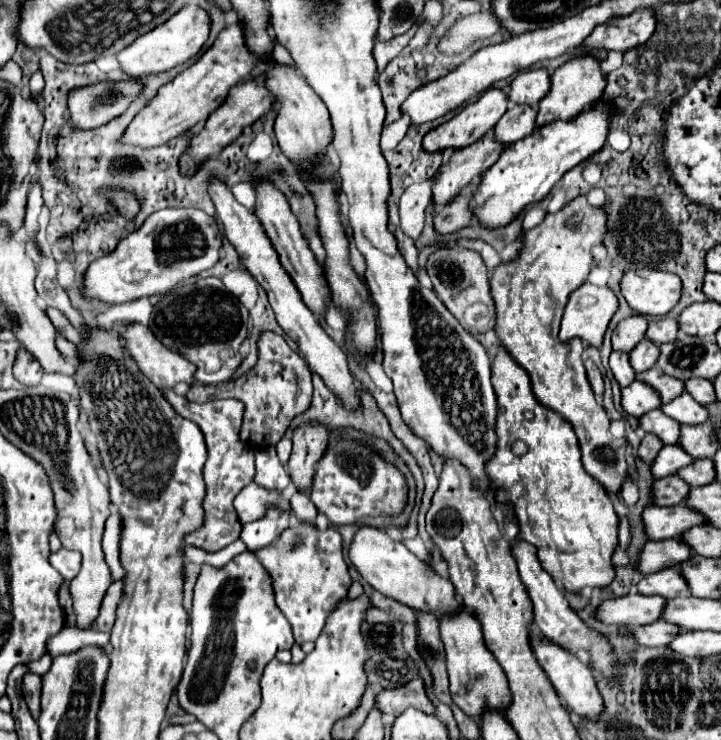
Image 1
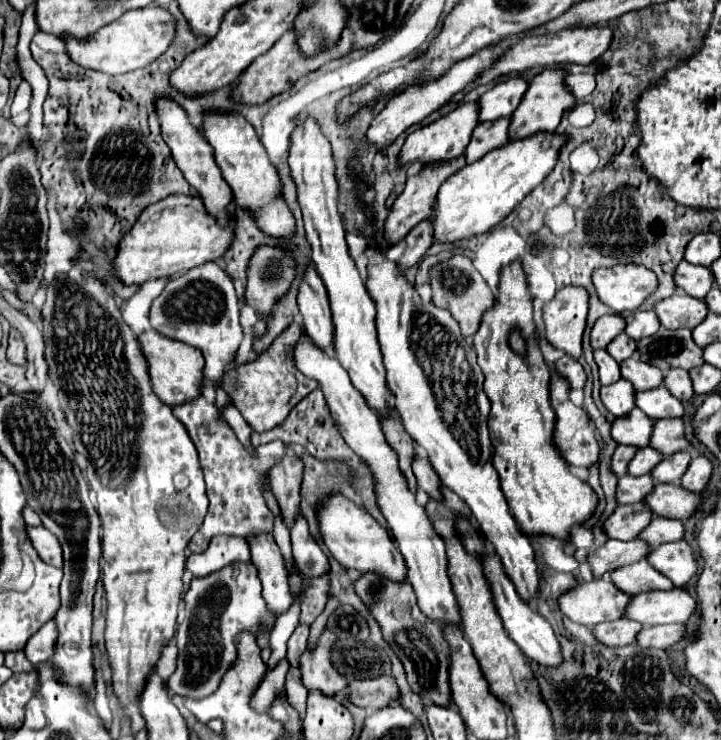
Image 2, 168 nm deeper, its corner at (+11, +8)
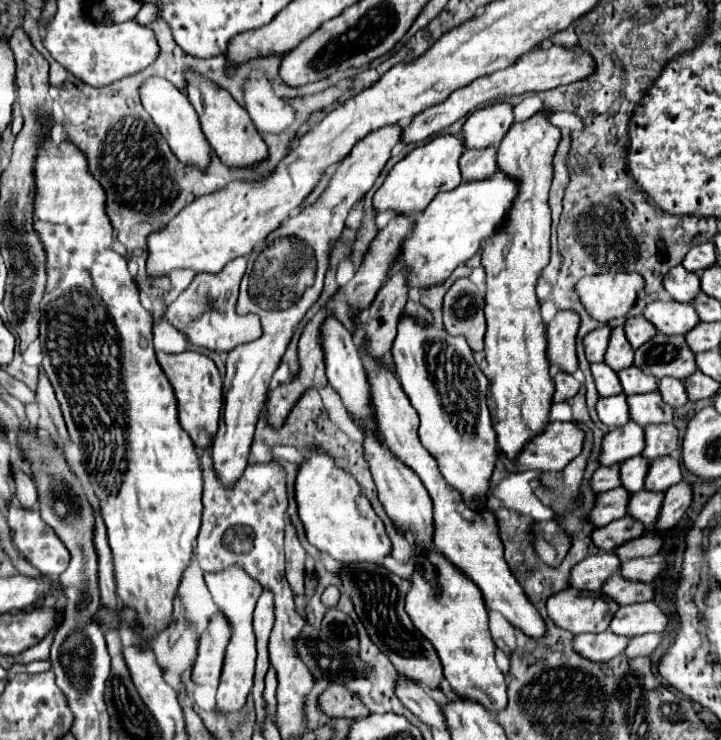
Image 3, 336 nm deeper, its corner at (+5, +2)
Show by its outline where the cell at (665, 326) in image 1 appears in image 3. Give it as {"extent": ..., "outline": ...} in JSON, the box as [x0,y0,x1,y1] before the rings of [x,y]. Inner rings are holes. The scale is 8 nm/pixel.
{"extent":[625,316,657,350],"outline":[[[633,316],[633,318],[627,318],[625,320],[625,336],[629,340],[629,344],[633,346],[633,350],[637,350],[641,344],[649,342],[657,330],[651,322],[647,322],[643,316]]]}

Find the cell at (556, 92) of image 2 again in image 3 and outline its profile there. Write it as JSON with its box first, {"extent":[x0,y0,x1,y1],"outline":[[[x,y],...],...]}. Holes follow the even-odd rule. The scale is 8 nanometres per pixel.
{"extent":[481,112,559,460],"outline":[[[537,112],[529,120],[513,124],[503,142],[497,146],[497,168],[519,184],[519,192],[505,224],[489,240],[485,240],[481,252],[481,264],[487,272],[487,406],[493,430],[497,432],[497,446],[511,460],[545,428],[553,400],[547,338],[535,286],[543,268],[549,264],[551,210],[547,206],[547,194],[553,180],[553,156],[559,140],[559,128],[547,120],[545,112]]]}

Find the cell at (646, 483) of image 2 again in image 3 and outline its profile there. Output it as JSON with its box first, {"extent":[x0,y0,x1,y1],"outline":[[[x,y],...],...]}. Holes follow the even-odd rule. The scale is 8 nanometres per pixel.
{"extent":[587,486,627,526],"outline":[[[621,486],[615,490],[607,490],[595,496],[595,506],[587,516],[587,522],[593,526],[605,526],[617,518],[623,518],[627,514],[627,490]]]}

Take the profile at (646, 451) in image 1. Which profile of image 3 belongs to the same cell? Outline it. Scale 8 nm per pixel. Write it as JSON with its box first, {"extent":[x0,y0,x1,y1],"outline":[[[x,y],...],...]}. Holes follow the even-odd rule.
{"extent":[591,464,619,492],"outline":[[[619,464],[615,466],[601,466],[595,470],[591,478],[591,490],[593,492],[605,492],[619,486]]]}

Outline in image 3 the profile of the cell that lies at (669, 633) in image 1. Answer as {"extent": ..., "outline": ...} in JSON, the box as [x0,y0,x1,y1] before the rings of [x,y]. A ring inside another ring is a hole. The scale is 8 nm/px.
{"extent":[571,630,629,662],"outline":[[[605,630],[601,634],[575,634],[571,646],[579,656],[591,662],[607,662],[619,656],[625,650],[627,642],[629,638],[619,638],[611,634],[611,630]]]}

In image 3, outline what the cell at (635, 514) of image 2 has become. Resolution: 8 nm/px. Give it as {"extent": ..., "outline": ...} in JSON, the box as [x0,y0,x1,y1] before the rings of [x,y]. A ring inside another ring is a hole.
{"extent":[591,516,645,552],"outline":[[[623,516],[623,518],[619,518],[619,520],[615,520],[615,522],[609,522],[609,524],[603,526],[603,528],[595,528],[595,530],[591,532],[591,540],[593,540],[593,544],[595,544],[599,550],[603,550],[603,552],[613,552],[613,550],[617,550],[621,544],[629,542],[631,538],[641,536],[643,532],[645,532],[645,526],[643,526],[643,524],[635,522],[635,520],[629,518],[629,516]]]}

